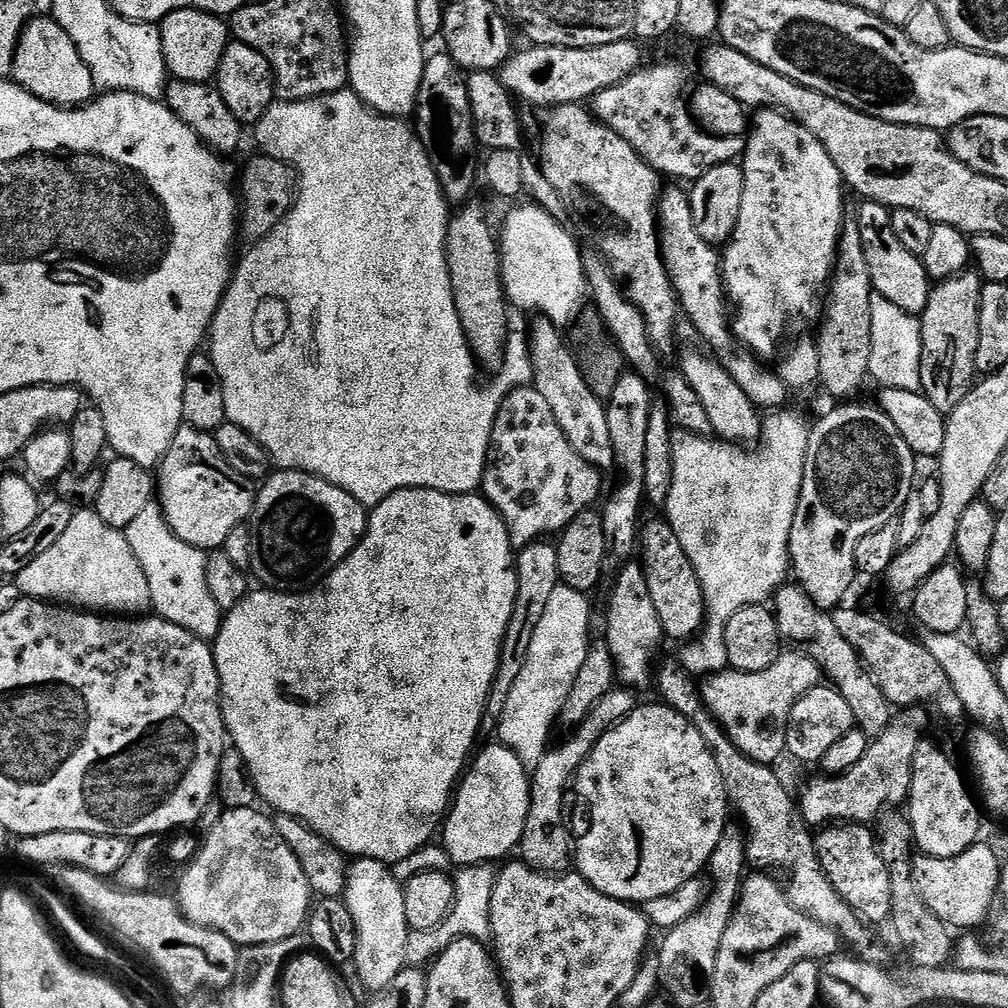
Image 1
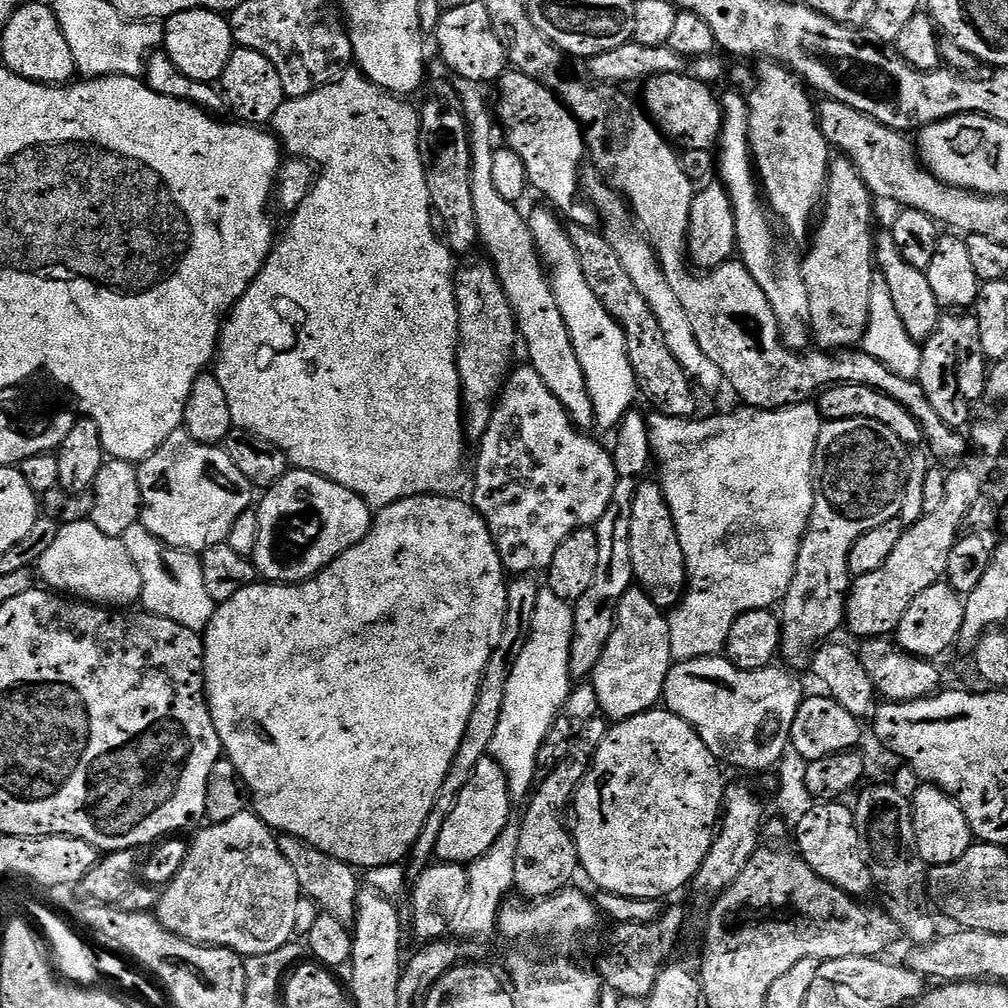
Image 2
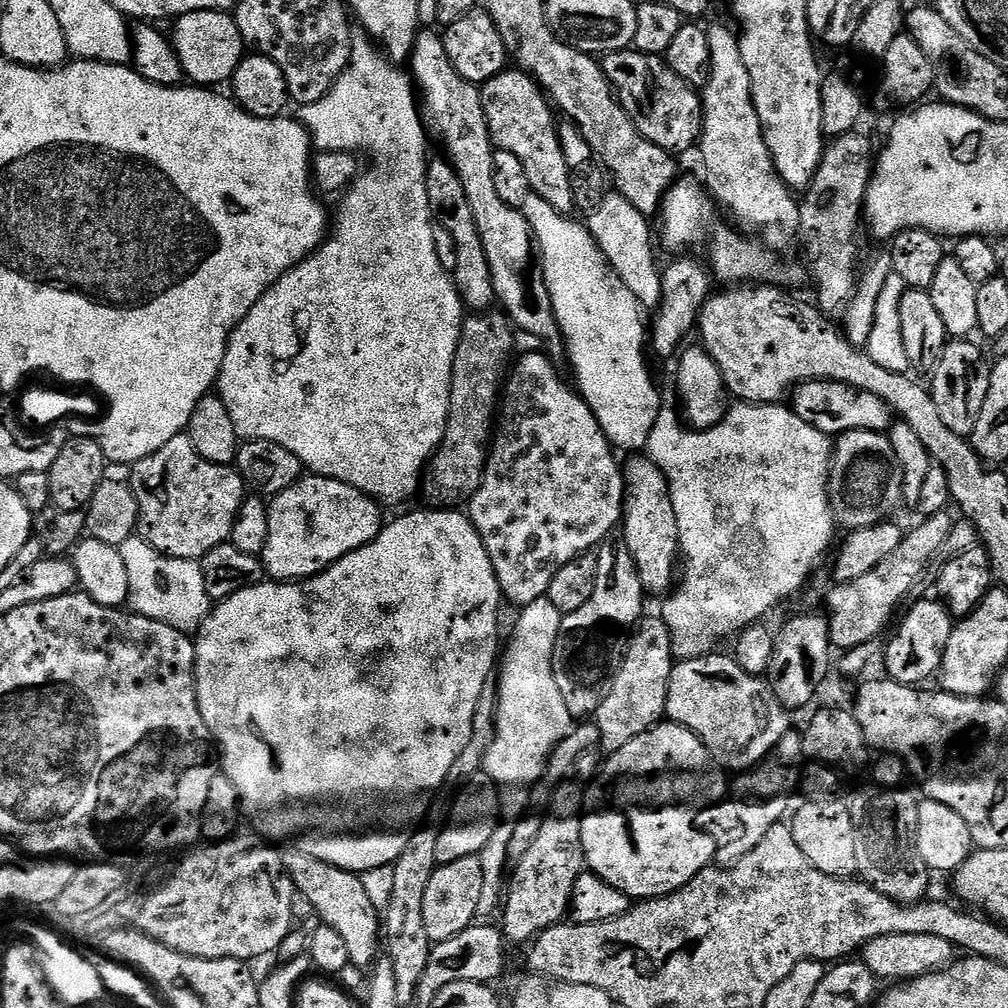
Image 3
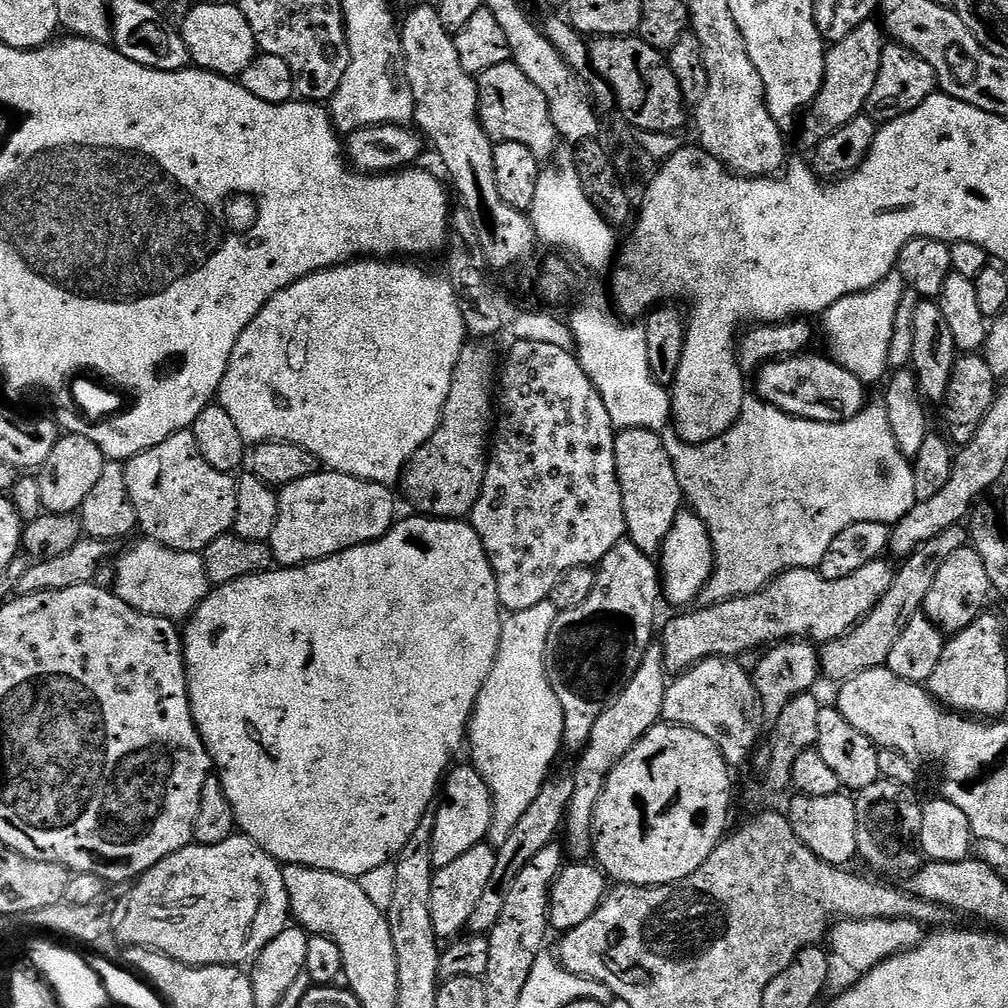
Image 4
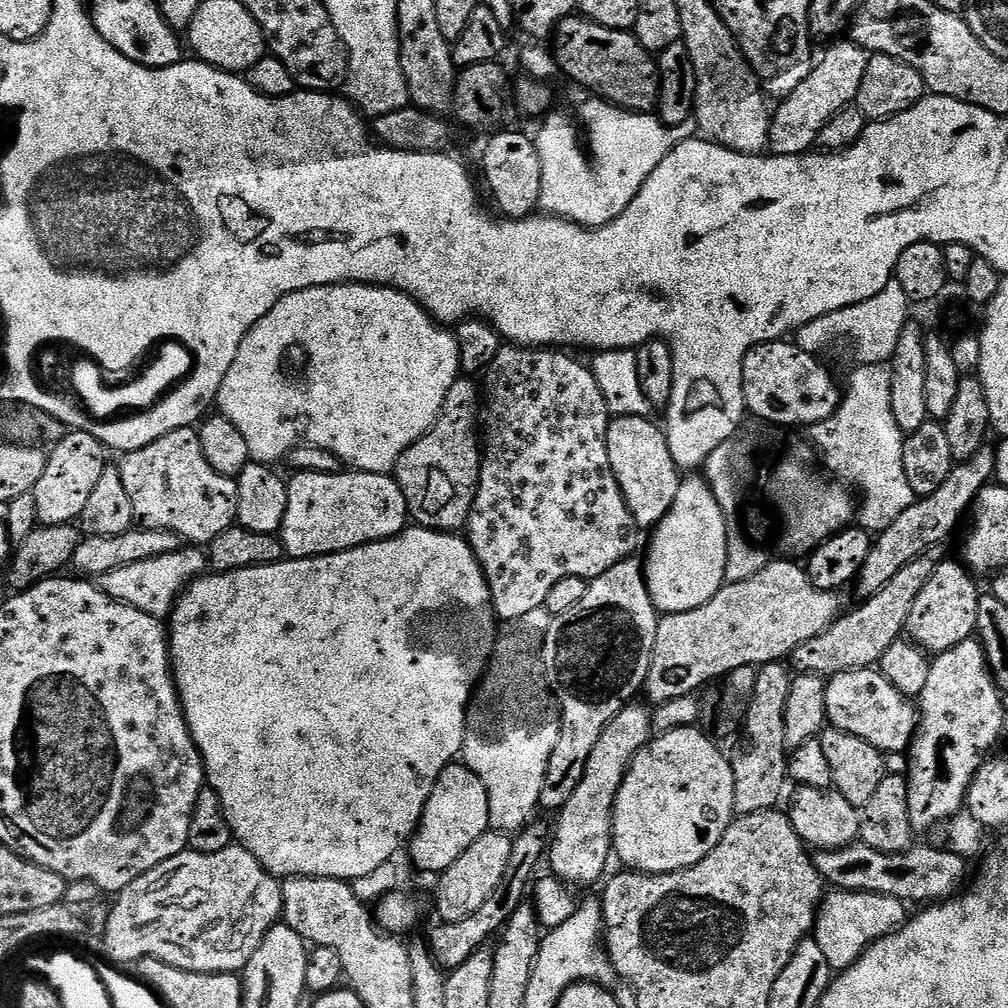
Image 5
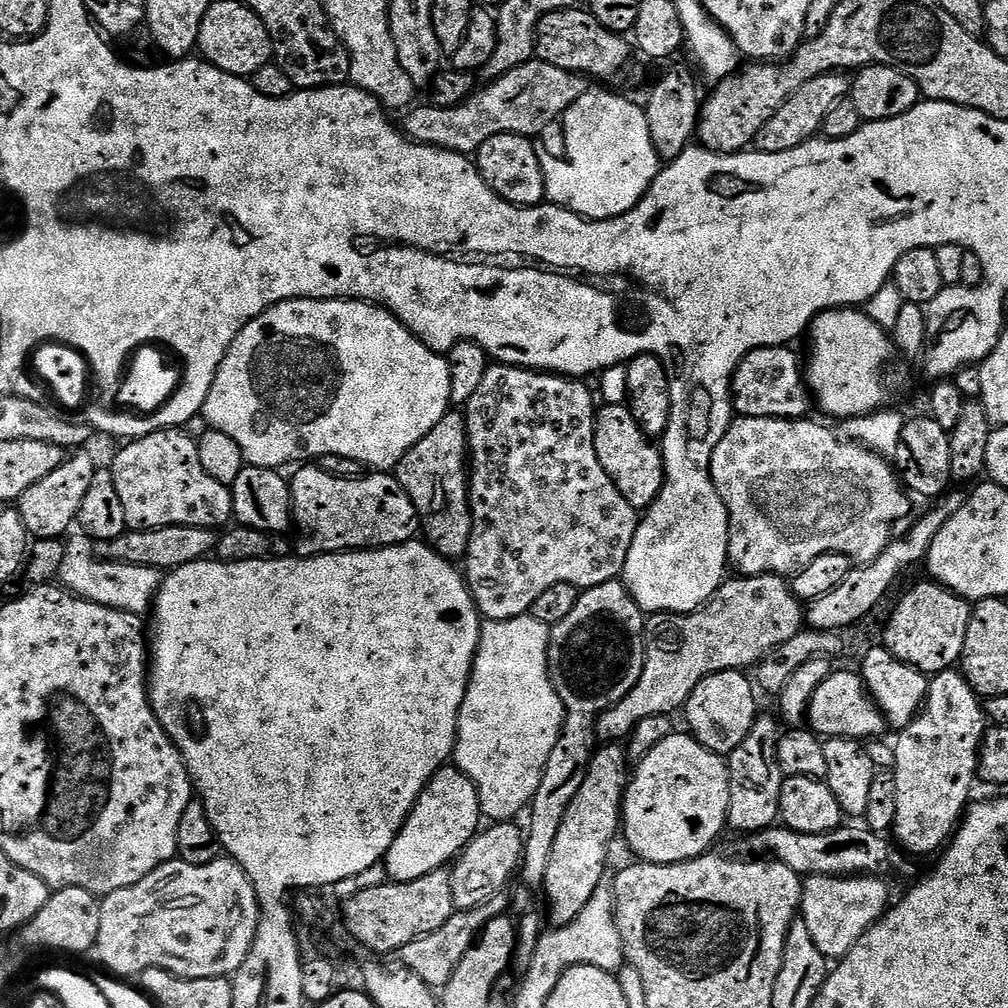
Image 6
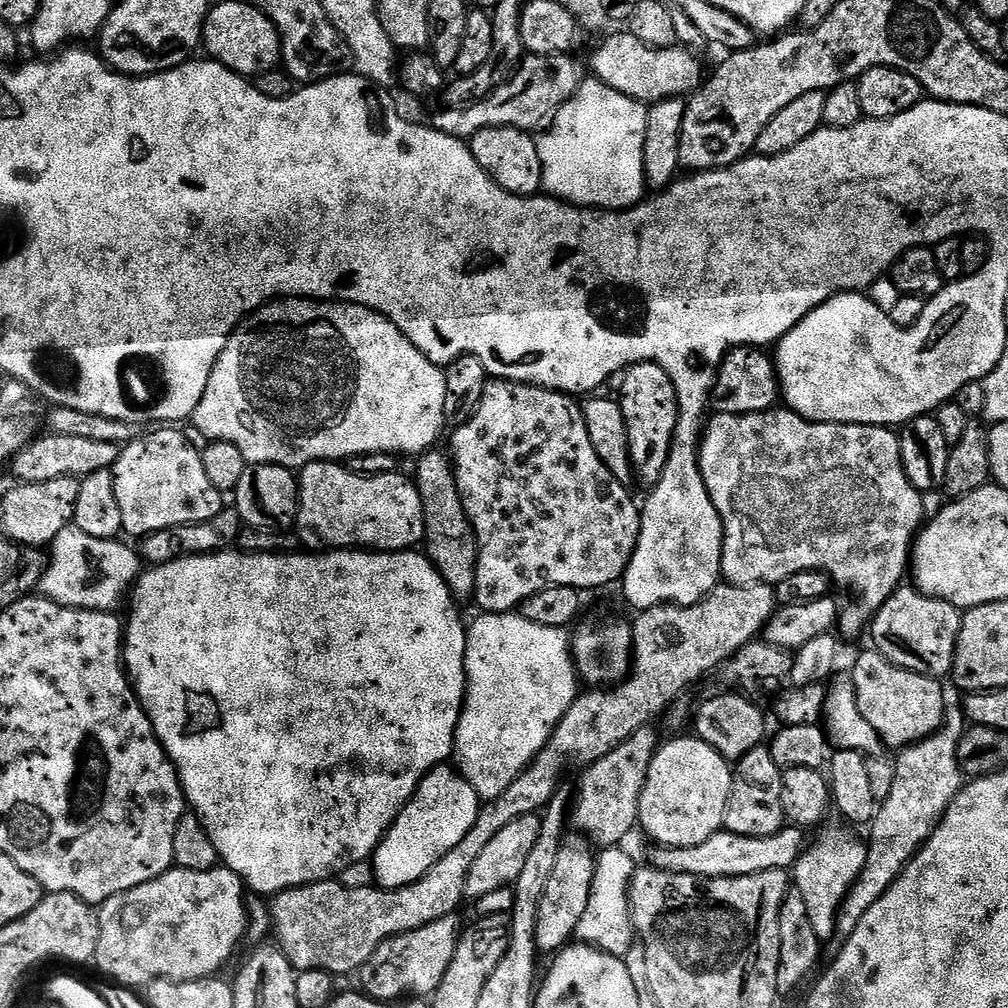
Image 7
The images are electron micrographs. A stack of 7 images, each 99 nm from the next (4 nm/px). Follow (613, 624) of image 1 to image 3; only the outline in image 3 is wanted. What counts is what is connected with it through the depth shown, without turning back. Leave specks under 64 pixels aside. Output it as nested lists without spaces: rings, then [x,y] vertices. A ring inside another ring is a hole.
[[[662,616],[643,617],[629,639],[624,660],[616,670],[602,703],[594,713],[596,734],[605,753],[617,752],[638,734],[659,723],[665,715],[669,680],[675,656],[671,650],[671,632]]]

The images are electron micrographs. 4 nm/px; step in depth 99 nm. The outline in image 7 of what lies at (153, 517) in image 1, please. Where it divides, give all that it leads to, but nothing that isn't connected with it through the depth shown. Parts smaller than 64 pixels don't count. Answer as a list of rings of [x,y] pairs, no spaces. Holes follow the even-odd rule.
[[[69,526],[54,538],[50,545],[50,555],[46,560],[44,579],[42,581],[42,595],[55,604],[67,608],[85,608],[91,612],[110,612],[119,609],[120,599],[129,595],[130,589],[142,575],[142,557],[135,547],[127,548],[123,539],[103,540],[90,538],[83,530]]]

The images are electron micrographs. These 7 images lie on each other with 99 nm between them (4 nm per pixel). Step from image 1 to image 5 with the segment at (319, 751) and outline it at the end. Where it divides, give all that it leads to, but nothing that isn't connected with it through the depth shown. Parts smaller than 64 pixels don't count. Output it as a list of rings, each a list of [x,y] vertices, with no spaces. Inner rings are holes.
[[[409,526],[397,536],[389,540],[379,540],[366,546],[358,546],[354,550],[346,550],[329,556],[315,556],[309,560],[293,560],[285,558],[270,566],[254,566],[243,568],[233,572],[218,572],[205,574],[193,580],[180,594],[175,608],[170,613],[172,628],[168,632],[168,651],[172,662],[172,679],[176,681],[176,692],[180,696],[180,708],[184,711],[184,721],[188,723],[188,730],[196,749],[204,759],[204,774],[207,787],[216,794],[220,802],[220,811],[224,814],[224,823],[228,825],[235,843],[248,851],[261,867],[273,878],[308,877],[310,879],[336,879],[353,882],[364,875],[373,874],[374,870],[383,863],[391,861],[396,851],[403,849],[411,841],[420,825],[422,814],[426,810],[426,802],[430,798],[430,790],[434,790],[434,782],[461,755],[464,747],[464,731],[468,729],[468,709],[474,699],[474,693],[481,683],[482,677],[491,661],[492,653],[496,651],[498,635],[496,636],[496,624],[498,617],[492,611],[492,595],[488,589],[480,563],[468,545],[463,535],[450,532],[437,532],[434,528],[422,528]]]

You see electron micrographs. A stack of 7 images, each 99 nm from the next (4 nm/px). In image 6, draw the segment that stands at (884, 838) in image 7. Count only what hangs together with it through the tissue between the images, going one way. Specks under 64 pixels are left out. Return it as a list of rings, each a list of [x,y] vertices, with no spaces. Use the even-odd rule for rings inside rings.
[[[963,671],[938,672],[931,677],[928,696],[924,700],[919,716],[905,728],[899,729],[897,736],[900,737],[894,741],[896,767],[892,777],[898,786],[898,811],[894,814],[891,835],[896,836],[895,843],[909,857],[928,856],[936,851],[939,853],[951,841],[973,799],[972,783],[977,783],[978,780],[980,744],[989,727],[990,721],[986,715],[985,705],[981,697],[977,696],[974,689],[968,685]]]

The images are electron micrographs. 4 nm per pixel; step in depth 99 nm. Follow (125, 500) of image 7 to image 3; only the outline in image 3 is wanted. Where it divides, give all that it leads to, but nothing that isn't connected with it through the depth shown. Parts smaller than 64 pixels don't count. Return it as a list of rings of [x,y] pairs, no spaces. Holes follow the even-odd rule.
[[[181,434],[170,438],[162,450],[136,461],[131,469],[140,507],[138,532],[154,550],[199,562],[214,546],[231,541],[238,510],[246,499],[244,478],[235,467],[202,458],[192,439]]]

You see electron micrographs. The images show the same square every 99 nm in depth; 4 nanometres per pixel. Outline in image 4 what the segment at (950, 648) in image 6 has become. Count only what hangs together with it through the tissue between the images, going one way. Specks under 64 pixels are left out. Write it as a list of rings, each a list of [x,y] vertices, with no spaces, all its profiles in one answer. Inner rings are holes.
[[[969,546],[950,554],[942,566],[938,566],[938,575],[930,585],[926,593],[926,602],[922,609],[923,615],[927,616],[934,626],[945,634],[955,634],[966,630],[970,622],[974,622],[985,611],[984,603],[988,595],[993,595],[994,589],[990,582],[990,576],[986,574],[986,566],[975,548]]]

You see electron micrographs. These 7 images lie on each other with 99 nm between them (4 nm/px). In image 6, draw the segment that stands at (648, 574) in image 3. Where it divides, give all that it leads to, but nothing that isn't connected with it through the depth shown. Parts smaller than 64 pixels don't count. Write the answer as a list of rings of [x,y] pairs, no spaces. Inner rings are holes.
[[[627,403],[604,404],[596,413],[596,425],[594,426],[594,450],[598,450],[598,462],[602,462],[602,470],[610,474],[610,482],[618,486],[622,498],[630,502],[630,506],[637,510],[647,510],[660,496],[664,488],[664,453],[659,447],[656,448],[653,441],[638,426],[632,409]]]

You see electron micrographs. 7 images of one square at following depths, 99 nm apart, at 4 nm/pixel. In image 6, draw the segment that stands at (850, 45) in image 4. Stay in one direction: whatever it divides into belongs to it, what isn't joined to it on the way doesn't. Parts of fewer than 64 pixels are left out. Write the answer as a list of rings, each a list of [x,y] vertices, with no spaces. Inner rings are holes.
[[[831,72],[818,78],[810,78],[792,95],[784,105],[762,126],[762,130],[755,138],[754,144],[759,151],[769,152],[770,154],[782,154],[786,150],[794,150],[802,146],[808,140],[813,139],[823,129],[826,122],[826,114],[834,110],[850,96],[850,80],[847,75],[839,72]]]

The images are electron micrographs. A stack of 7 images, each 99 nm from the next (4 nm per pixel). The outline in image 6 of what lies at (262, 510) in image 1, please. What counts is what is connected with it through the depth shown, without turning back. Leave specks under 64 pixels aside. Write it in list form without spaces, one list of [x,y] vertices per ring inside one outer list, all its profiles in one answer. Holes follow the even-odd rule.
[[[300,466],[296,470],[296,477],[291,477],[290,487],[292,489],[292,518],[294,521],[294,533],[296,532],[295,555],[297,557],[325,556],[331,552],[359,552],[374,548],[389,548],[395,544],[404,544],[417,535],[420,528],[420,519],[416,516],[416,507],[414,506],[414,502],[410,502],[410,494],[406,494],[406,490],[402,490],[402,486],[396,480],[395,475],[366,474],[358,482],[346,482],[342,478],[334,478],[330,474],[326,474],[319,466]]]

